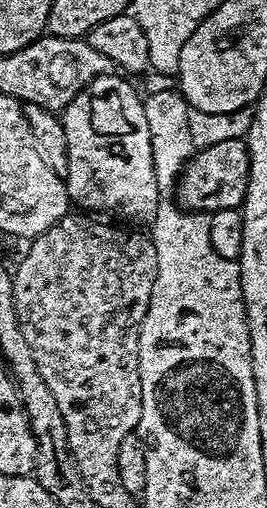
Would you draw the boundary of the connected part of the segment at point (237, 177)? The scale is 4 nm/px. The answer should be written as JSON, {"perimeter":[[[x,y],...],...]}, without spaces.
{"perimeter":[[[246,139],[219,140],[208,148],[200,147],[187,160],[182,172],[177,177],[179,185],[175,188],[174,199],[178,207],[188,212],[210,214],[222,208],[239,208],[245,198],[247,179],[250,178],[250,153]]]}

